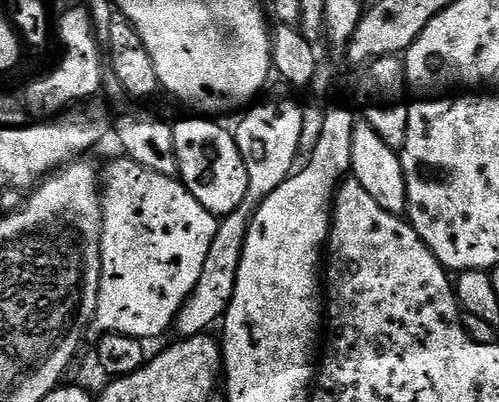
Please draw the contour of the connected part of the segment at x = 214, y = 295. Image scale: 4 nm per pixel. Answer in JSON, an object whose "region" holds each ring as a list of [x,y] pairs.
{"region":[[[266,99],[253,104],[246,117],[234,129],[235,143],[238,145],[246,168],[247,191],[242,204],[232,214],[226,215],[218,224],[210,252],[206,255],[206,265],[198,285],[191,297],[184,303],[176,317],[175,330],[181,338],[188,338],[207,332],[214,321],[219,322],[227,311],[237,283],[238,265],[244,251],[245,237],[254,213],[261,202],[282,185],[282,181],[295,170],[296,155],[300,153],[300,135],[303,125],[303,106],[292,99]]]}

